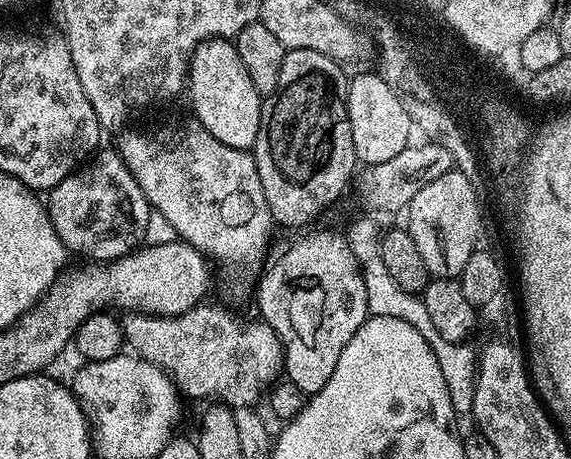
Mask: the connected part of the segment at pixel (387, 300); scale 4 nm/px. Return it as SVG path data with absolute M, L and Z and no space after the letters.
M364 217L361 221L353 223L346 229L348 245L354 251L354 255L360 264L360 270L364 273L366 283L366 299L368 300L368 312L374 317L389 317L390 319L402 319L402 323L410 323L426 343L430 343L430 351L438 359L438 367L442 367L442 379L446 379L446 387L450 391L453 410L457 414L471 414L472 400L474 399L474 387L476 386L476 362L478 360L477 350L471 349L471 344L457 343L450 339L442 339L442 334L436 330L430 319L430 311L426 311L423 300L419 296L410 295L390 277L389 271L382 263L380 254L380 240L382 229L379 229L370 218Z

